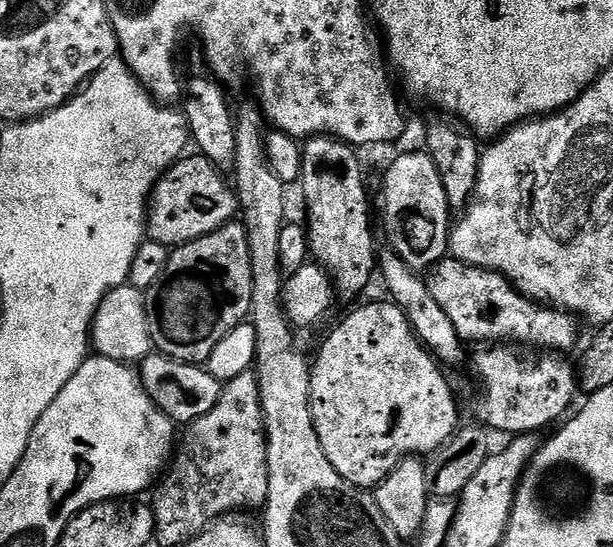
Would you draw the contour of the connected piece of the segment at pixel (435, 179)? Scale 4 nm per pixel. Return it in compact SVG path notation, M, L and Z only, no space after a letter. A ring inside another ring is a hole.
M427 150L408 151L398 156L384 175L384 235L388 238L387 246L415 271L427 272L449 254L453 223L454 212L448 205L438 165L428 156Z

